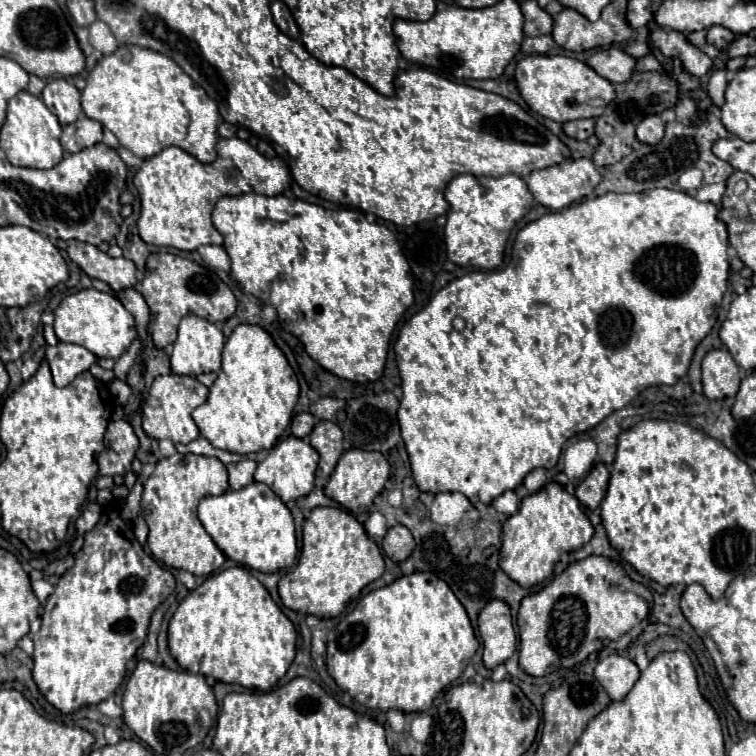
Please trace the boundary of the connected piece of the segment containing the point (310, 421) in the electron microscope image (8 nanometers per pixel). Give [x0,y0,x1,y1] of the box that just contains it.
[290,414,316,438]

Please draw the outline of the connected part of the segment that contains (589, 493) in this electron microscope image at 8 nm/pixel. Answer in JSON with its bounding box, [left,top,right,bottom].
[576,464,610,510]

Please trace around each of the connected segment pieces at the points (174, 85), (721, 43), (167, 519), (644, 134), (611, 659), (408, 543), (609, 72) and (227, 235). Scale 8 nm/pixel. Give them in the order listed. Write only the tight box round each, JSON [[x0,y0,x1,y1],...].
[[82,44,216,164],[708,26,736,52],[140,454,228,576],[636,114,664,144],[594,654,640,702],[382,526,414,562],[588,46,636,84],[212,194,414,382]]

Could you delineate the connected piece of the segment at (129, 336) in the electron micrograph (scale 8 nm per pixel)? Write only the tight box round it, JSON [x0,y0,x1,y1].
[54,288,136,360]

